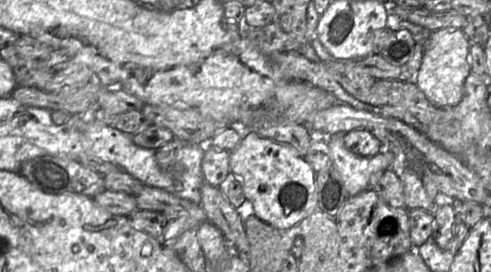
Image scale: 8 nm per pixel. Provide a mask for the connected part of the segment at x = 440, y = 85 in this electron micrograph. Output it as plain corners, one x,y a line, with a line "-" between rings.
441,28
430,34
415,83
433,105
454,106
462,100
464,82
471,72
470,45
462,29

